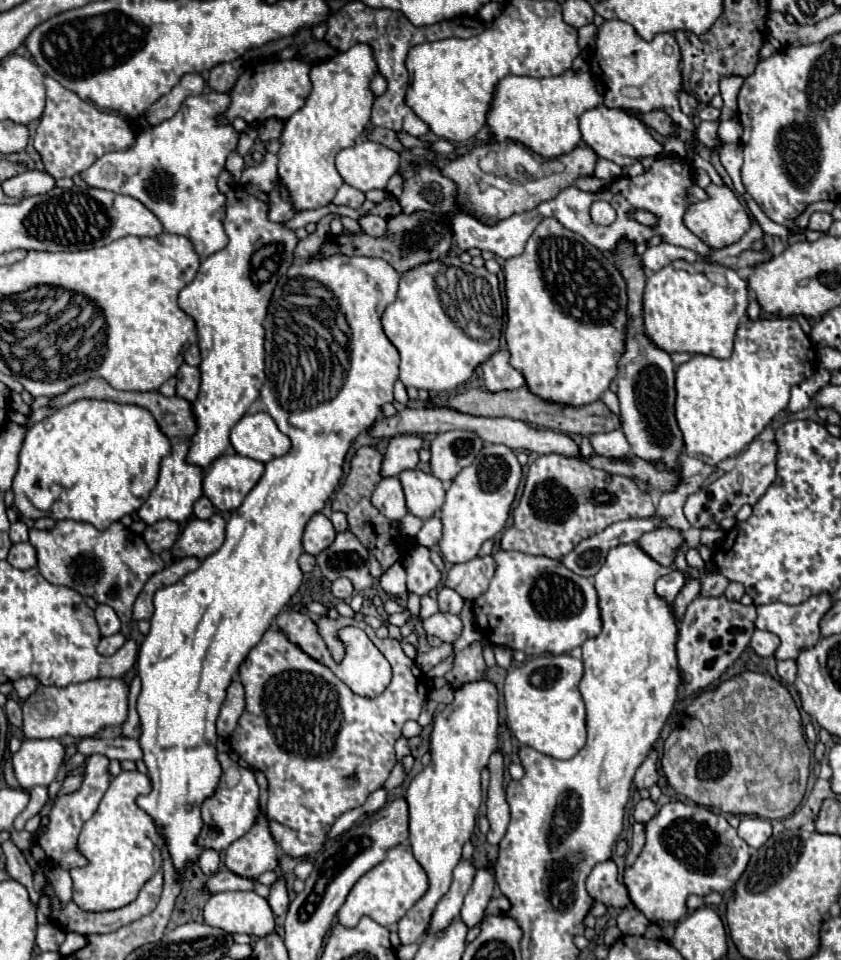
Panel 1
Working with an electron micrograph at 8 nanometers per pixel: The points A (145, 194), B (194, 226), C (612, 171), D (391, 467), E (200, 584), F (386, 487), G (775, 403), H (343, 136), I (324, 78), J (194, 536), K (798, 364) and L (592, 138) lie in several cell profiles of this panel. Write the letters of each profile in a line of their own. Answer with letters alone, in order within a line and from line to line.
A B
C
D
E
F
G K
H I
J
L

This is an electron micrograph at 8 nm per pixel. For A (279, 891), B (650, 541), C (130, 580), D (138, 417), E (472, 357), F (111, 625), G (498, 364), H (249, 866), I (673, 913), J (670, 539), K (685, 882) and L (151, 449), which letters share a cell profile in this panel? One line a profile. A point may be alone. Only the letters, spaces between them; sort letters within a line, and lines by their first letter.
A
B J
C
D L
E
F
G
H
I K

